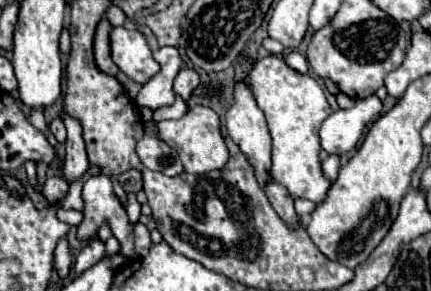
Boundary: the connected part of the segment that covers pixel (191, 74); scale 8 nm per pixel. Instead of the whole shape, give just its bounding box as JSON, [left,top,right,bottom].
[173,67,199,101]

